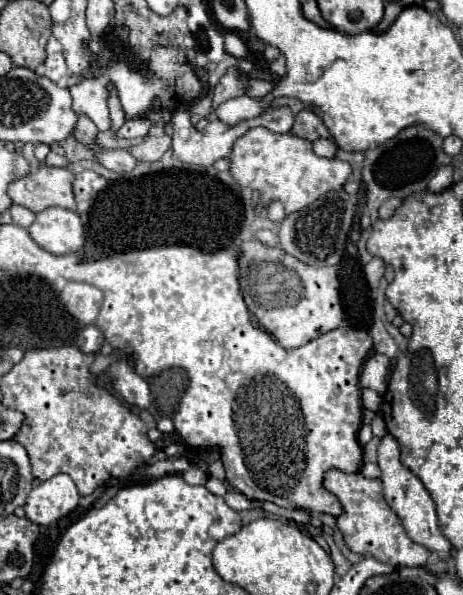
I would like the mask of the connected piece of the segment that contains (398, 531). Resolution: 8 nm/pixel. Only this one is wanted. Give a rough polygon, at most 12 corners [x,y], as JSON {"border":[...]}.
{"border":[[330,468],[346,546],[384,564],[424,566],[380,478]]}

